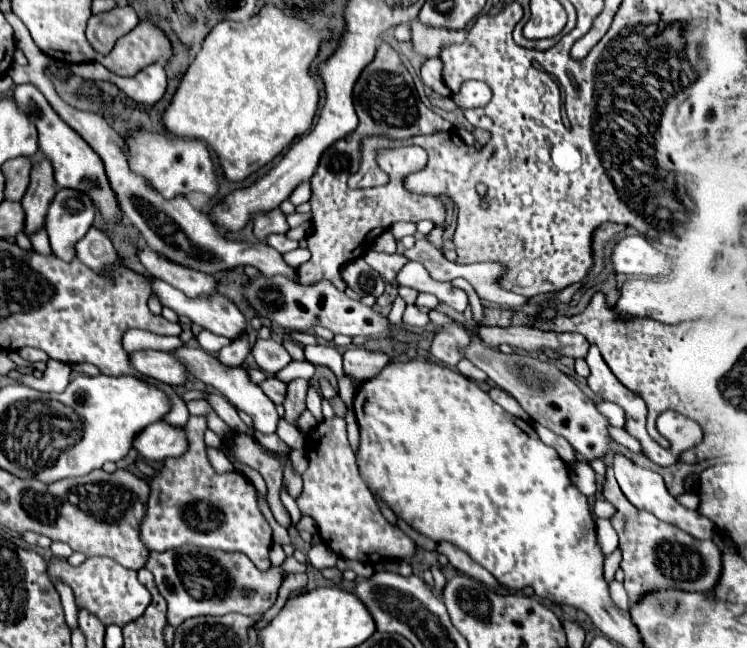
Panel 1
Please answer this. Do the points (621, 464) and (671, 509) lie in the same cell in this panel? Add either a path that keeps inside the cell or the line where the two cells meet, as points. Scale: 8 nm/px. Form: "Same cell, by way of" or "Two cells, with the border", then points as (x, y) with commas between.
Same cell, by way of (646, 483), (655, 503)

